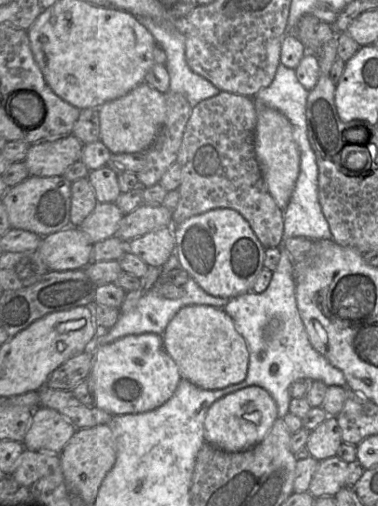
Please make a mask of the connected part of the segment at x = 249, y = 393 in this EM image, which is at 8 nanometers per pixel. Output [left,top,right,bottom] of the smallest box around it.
[204,386,278,452]

